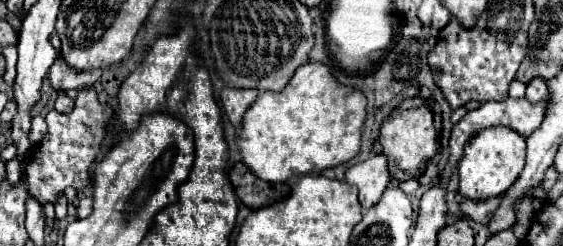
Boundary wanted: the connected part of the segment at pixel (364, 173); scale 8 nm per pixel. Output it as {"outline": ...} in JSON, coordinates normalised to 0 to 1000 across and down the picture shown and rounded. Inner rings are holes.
{"outline":[[[666,626],[663,642],[631,667],[613,699],[613,732],[638,764],[638,821],[648,846],[659,846],[691,748],[694,707],[687,667],[691,659],[684,626]]]}

